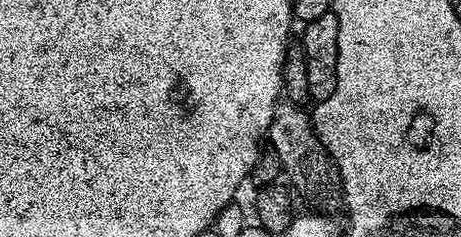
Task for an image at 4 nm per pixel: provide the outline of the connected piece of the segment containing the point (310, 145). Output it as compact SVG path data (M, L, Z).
M281 101L274 112L266 138L269 143L272 141L277 160L288 169L287 181L293 187L296 185L304 194L328 194L332 189L337 189L338 171L320 142L319 134L312 127L311 113L303 105Z

